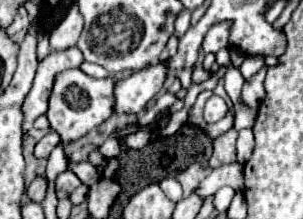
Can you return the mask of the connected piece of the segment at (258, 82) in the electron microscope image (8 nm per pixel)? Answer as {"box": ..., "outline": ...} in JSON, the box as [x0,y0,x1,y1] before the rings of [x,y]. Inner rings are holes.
{"box":[242,69,266,109],"outline":[[[260,69],[252,79],[248,79],[244,83],[244,89],[242,89],[242,101],[250,107],[250,109],[258,109],[262,99],[266,97],[266,91],[264,91],[264,77],[266,77],[266,71]]]}

